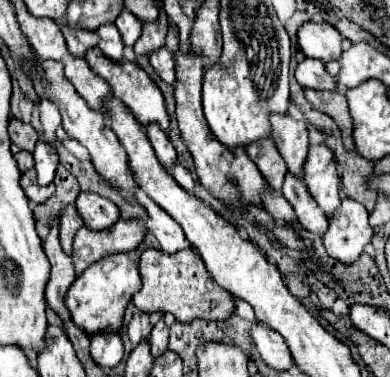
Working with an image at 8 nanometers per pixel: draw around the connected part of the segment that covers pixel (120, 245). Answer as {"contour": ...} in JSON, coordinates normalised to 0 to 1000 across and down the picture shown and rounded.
{"contour":[[[362,581],[300,586],[290,602],[264,613],[238,613],[213,597],[192,623],[182,671],[192,724],[208,729],[228,703],[274,676],[346,666],[346,655],[367,639],[372,613],[377,607]]]}

